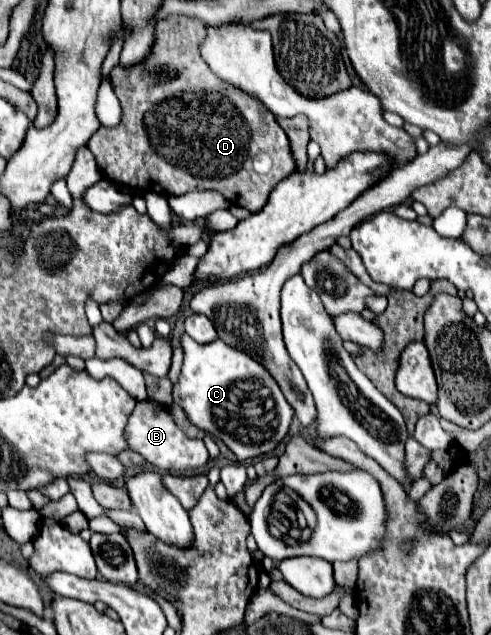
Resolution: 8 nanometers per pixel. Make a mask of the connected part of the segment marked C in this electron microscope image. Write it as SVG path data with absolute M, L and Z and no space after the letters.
M183 334L179 340L181 340L185 360L183 360L179 382L173 386L173 402L187 412L189 420L201 430L209 432L211 436L217 436L219 440L223 440L227 448L233 450L239 462L255 456L263 456L273 448L277 448L277 444L283 440L283 436L289 430L293 410L285 400L283 392L279 390L277 382L273 380L273 376L265 370L265 366L255 358L251 358L249 354L245 354L243 350L237 350L225 344L221 338L209 344L197 344L193 338L189 338L189 334Z

